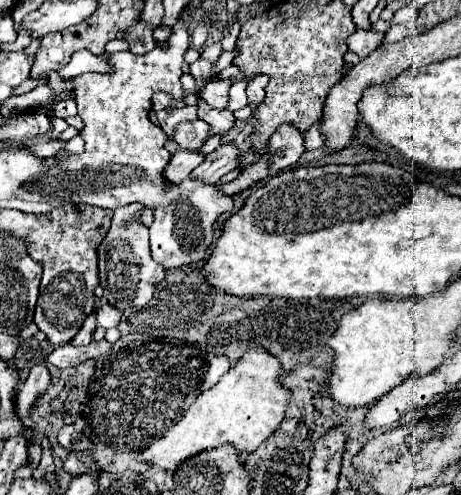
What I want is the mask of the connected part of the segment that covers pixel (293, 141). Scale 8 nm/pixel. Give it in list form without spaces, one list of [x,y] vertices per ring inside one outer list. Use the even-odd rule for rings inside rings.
[[[281,124],[269,142],[269,152],[263,154],[259,162],[247,166],[233,182],[223,186],[225,194],[237,194],[253,182],[289,168],[305,154],[305,134],[293,124]]]

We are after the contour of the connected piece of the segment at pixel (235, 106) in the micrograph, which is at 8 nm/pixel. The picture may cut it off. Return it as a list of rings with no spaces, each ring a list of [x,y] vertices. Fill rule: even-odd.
[[[245,77],[242,80],[235,82],[229,89],[229,101],[226,109],[231,112],[235,112],[244,106],[248,105],[247,96],[246,96],[246,88],[247,85],[255,78],[253,77]]]

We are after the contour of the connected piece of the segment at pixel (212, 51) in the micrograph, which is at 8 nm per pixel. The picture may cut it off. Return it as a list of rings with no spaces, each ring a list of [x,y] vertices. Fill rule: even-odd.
[[[215,42],[215,44],[209,44],[209,46],[205,46],[203,48],[203,52],[201,52],[201,58],[205,58],[209,64],[217,64],[217,60],[219,60],[219,54],[221,54],[223,50],[221,50],[221,42]]]

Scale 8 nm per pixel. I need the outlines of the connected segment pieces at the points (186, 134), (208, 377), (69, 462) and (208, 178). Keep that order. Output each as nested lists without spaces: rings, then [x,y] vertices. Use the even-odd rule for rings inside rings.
[[[195,120],[195,122],[187,122],[187,124],[183,122],[181,126],[177,126],[173,140],[181,148],[197,150],[207,142],[209,134],[211,134],[211,126],[205,120]]]
[[[211,356],[207,362],[209,362],[209,368],[207,368],[207,374],[203,376],[203,386],[201,386],[201,390],[211,388],[211,386],[229,370],[229,366],[231,366],[227,356]]]
[[[67,454],[67,456],[63,458],[63,466],[65,466],[67,472],[71,472],[71,474],[75,474],[75,476],[85,474],[85,472],[91,472],[91,468],[87,468],[75,454]]]
[[[223,144],[215,152],[211,152],[207,156],[207,160],[193,170],[191,176],[199,178],[203,182],[215,184],[215,182],[219,182],[221,176],[225,176],[227,172],[231,172],[239,166],[239,158],[241,158],[241,152],[237,146]]]

